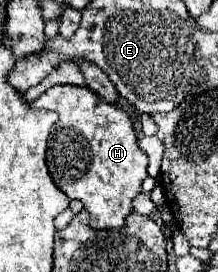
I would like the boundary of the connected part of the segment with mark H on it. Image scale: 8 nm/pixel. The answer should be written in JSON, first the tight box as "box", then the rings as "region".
{"box":[30,85,148,229],"region":[[[74,85],[50,87],[30,107],[52,109],[60,117],[52,127],[46,151],[46,165],[56,187],[84,203],[92,229],[120,229],[126,215],[132,213],[132,199],[148,177],[148,159],[138,147],[130,117],[88,87]]]}

